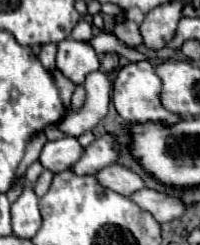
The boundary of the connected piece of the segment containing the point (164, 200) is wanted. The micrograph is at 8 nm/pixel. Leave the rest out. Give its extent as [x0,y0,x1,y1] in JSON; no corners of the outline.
[128,188,184,222]

